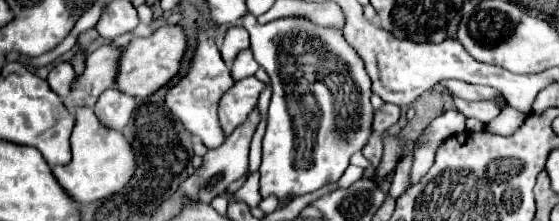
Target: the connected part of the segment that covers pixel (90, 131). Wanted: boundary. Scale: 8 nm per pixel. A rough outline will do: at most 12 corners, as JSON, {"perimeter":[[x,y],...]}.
{"perimeter":[[77,108],[73,158],[53,176],[77,204],[119,192],[135,172],[117,130]]}

